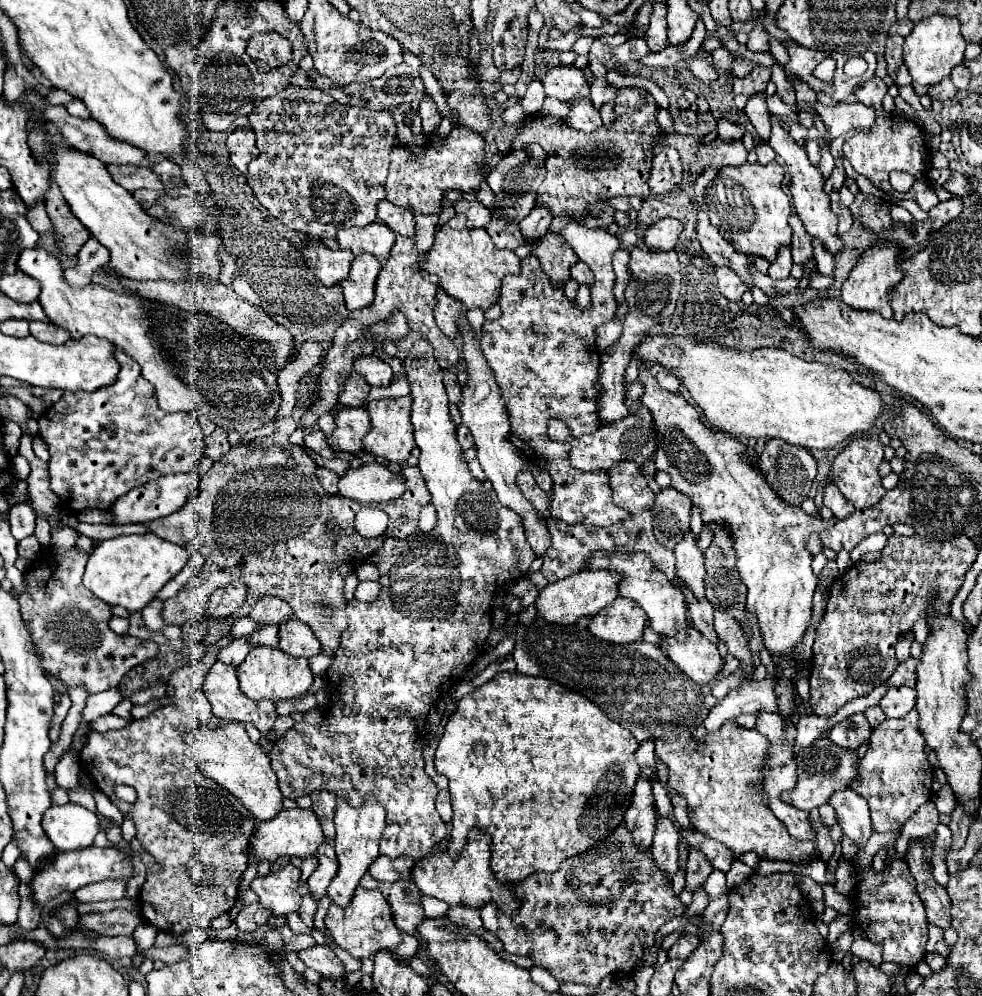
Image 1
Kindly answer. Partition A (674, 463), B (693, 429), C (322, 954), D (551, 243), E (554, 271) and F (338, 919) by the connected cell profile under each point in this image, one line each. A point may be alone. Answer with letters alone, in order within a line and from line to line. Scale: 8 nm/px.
A B
C
D E
F

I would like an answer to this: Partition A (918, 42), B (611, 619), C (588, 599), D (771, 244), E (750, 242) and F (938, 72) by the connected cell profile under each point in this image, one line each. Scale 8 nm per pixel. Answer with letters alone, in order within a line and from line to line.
A F
B
C
D E

